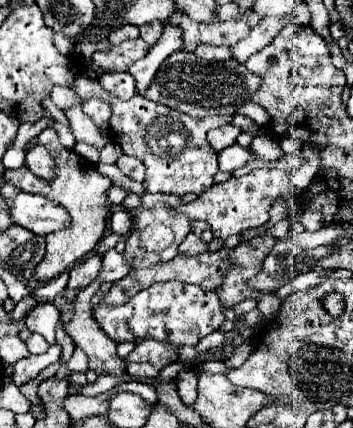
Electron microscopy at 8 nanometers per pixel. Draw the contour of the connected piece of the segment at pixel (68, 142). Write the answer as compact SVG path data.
M54 122L54 124L50 124L50 128L54 128L56 132L58 132L58 140L60 140L60 144L64 146L64 148L74 148L74 144L76 144L76 140L74 140L74 136L72 136L72 130L70 130L70 126L64 126L64 124L58 124L58 122Z

